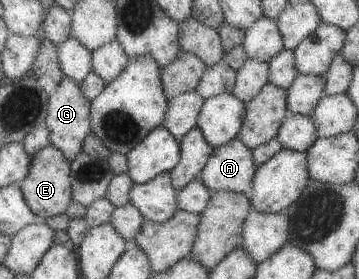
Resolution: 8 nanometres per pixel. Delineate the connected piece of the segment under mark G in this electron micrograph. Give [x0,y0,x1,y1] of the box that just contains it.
[44,77,91,161]

